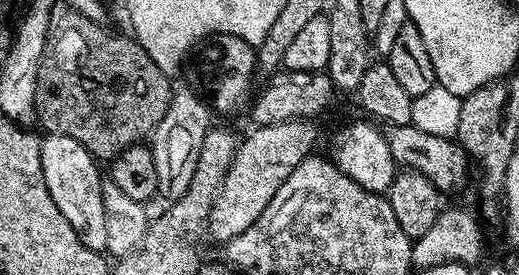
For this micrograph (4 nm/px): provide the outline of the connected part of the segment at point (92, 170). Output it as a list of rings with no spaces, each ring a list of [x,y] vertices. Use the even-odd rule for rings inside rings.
[[[47,134],[39,143],[41,148],[41,172],[45,176],[45,188],[53,196],[53,204],[73,224],[73,232],[91,250],[106,251],[105,204],[103,203],[104,179],[99,178],[100,163],[73,136]]]

